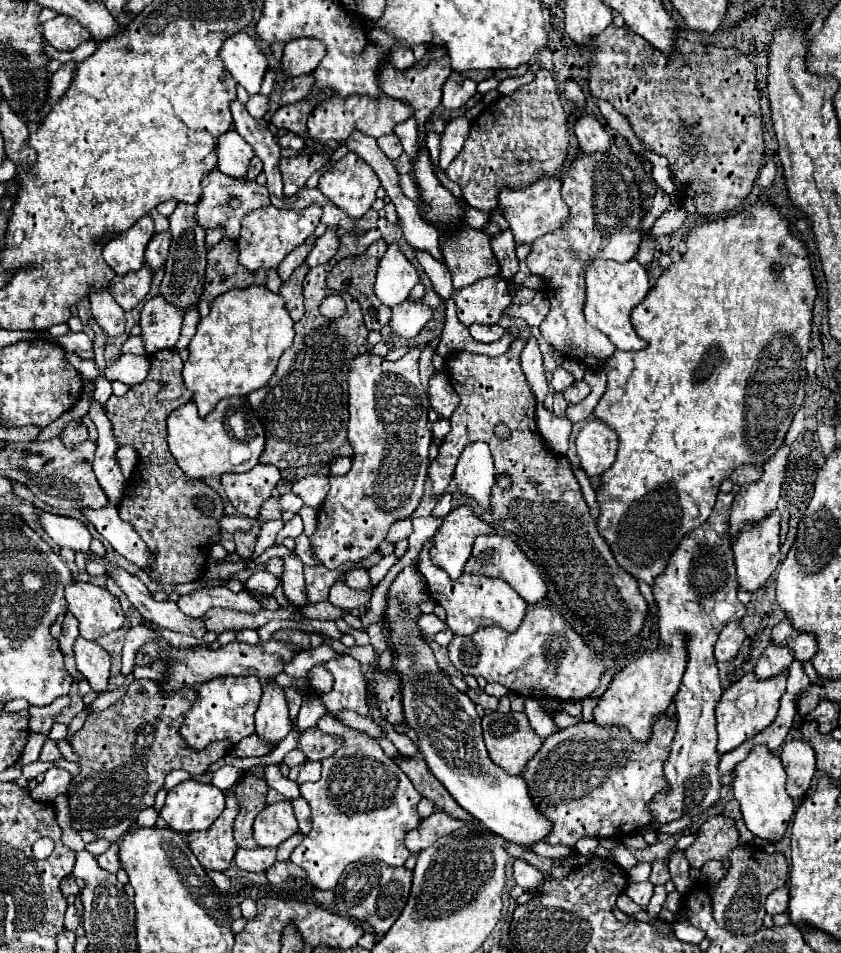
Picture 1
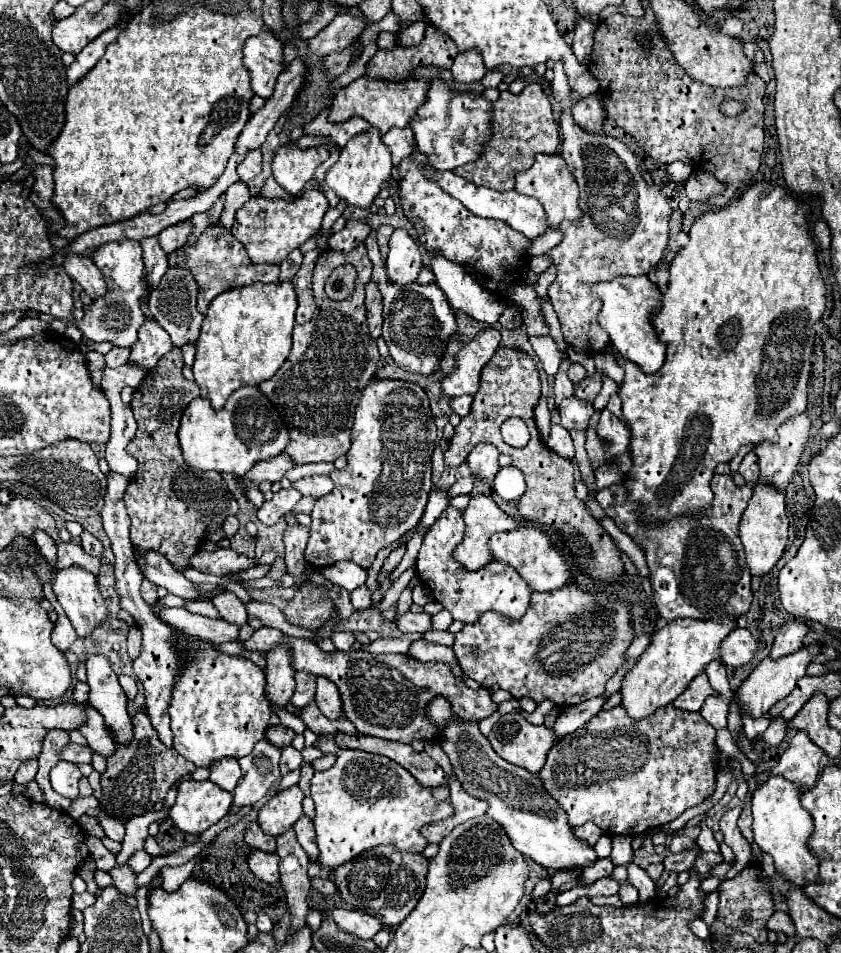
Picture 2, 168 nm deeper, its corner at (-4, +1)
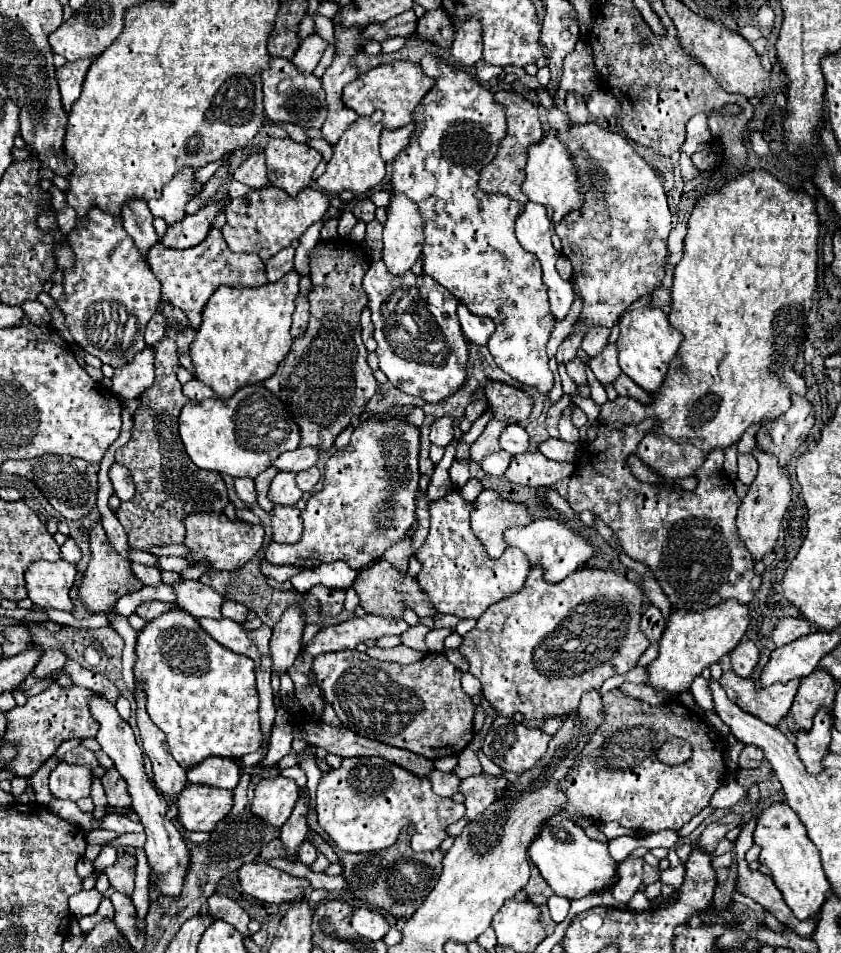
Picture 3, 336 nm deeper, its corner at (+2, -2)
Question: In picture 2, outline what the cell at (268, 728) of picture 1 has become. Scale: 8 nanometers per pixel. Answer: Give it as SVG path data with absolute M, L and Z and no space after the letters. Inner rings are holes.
M285 646L273 648L267 652L267 686L265 696L271 704L277 704L279 708L285 708L295 692L295 670L289 662L289 652Z

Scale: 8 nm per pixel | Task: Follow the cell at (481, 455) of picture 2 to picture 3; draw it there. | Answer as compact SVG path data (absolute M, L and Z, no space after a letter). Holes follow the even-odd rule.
M491 419L491 421L487 423L485 431L481 433L481 437L471 445L471 459L473 459L475 463L481 463L485 455L495 453L495 451L501 449L501 445L499 445L499 435L501 435L501 431L503 431L505 427L507 427L507 423L501 423L501 421L497 421L497 419Z

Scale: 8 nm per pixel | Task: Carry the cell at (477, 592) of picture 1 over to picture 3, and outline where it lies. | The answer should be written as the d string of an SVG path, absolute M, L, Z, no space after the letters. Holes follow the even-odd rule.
M453 489L441 499L429 501L431 529L425 543L415 553L423 565L417 579L431 603L441 613L457 615L459 619L481 617L489 605L517 593L529 575L529 559L525 559L517 547L507 547L499 559L489 559L489 555L485 555L485 549L473 535L469 523L471 511L473 501L465 501L459 495L459 489Z

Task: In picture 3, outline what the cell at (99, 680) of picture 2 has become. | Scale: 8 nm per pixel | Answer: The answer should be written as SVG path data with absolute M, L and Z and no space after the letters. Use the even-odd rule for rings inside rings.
M95 695L93 699L89 699L89 705L91 705L91 713L93 717L99 721L99 733L97 733L97 741L101 745L101 749L113 759L115 763L115 769L121 773L121 777L127 781L127 791L131 795L131 807L135 809L135 813L139 815L143 827L145 827L145 835L147 835L147 841L143 845L145 849L145 855L147 855L147 861L149 861L149 867L151 867L151 875L149 875L149 885L153 885L161 895L165 897L179 897L181 895L181 887L183 887L183 881L185 881L185 875L187 875L187 869L189 869L189 851L185 847L185 841L179 833L179 829L175 827L173 819L169 819L167 811L169 811L169 805L165 801L165 797L161 797L149 775L145 773L145 767L143 767L143 751L139 749L137 741L135 741L135 735L129 727L129 723L125 723L115 705L105 701L103 697Z

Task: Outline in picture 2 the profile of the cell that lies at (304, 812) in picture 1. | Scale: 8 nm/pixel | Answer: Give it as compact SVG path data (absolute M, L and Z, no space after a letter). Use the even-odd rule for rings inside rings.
M301 816L295 826L293 826L295 834L297 834L297 840L299 844L303 846L303 850L307 852L307 856L311 860L317 858L319 850L317 850L317 844L315 844L315 828L313 828L313 820L309 816Z

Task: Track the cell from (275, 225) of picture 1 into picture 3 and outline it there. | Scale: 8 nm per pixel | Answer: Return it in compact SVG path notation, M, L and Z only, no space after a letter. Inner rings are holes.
M269 185L263 189L249 191L241 199L231 199L231 203L225 207L227 223L223 227L223 237L231 251L255 253L263 261L267 261L281 249L289 247L291 241L303 235L309 225L321 221L327 209L329 209L329 197L321 189L307 187L299 195L291 197L287 191Z

